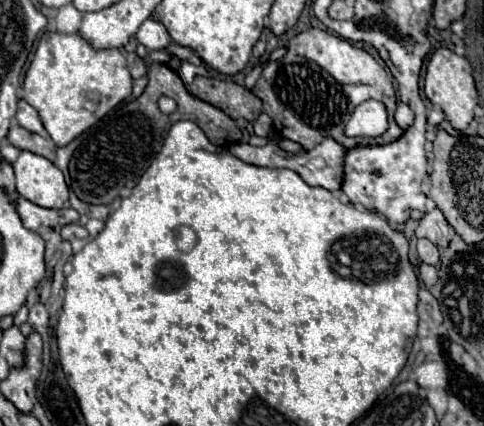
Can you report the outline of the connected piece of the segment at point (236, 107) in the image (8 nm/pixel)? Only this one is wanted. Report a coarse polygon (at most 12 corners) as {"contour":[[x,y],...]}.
{"contour":[[195,77],[189,93],[255,121],[261,99],[229,79]]}

